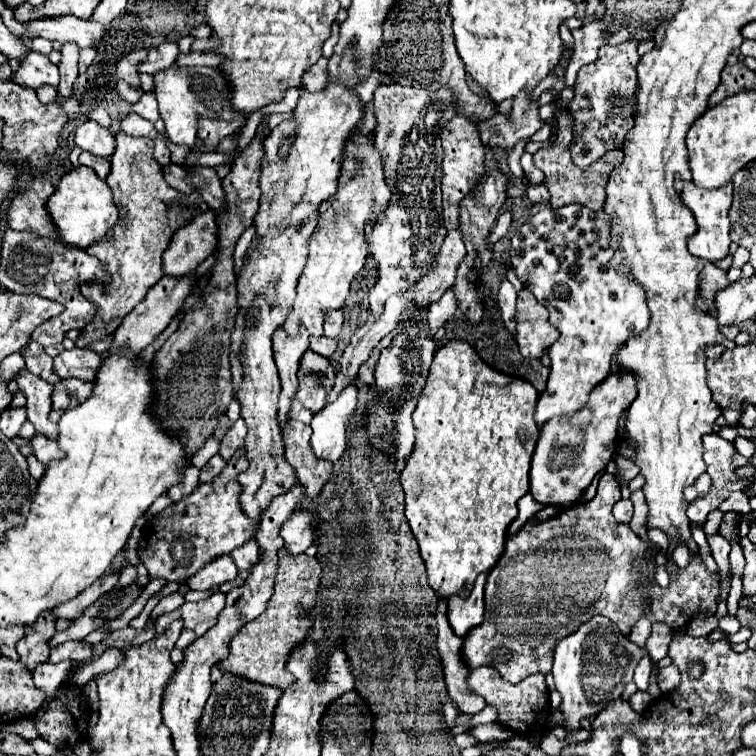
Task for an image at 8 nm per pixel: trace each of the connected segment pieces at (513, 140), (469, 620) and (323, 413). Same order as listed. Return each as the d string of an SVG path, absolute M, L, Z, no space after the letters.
M523 90L514 98L513 109L509 116L496 114L480 124L482 132L480 136L484 146L488 144L492 150L500 148L506 154L520 140L530 138L542 126L544 122L538 116L538 100L530 100Z
M488 572L480 574L470 590L460 590L448 598L448 622L452 630L460 636L468 634L472 626L478 626L484 620L484 584Z
M356 378L350 380L350 384L340 392L340 396L326 404L318 414L314 414L310 426L312 426L312 450L330 462L336 462L342 458L346 450L346 432L348 422L356 414L358 404L358 386Z

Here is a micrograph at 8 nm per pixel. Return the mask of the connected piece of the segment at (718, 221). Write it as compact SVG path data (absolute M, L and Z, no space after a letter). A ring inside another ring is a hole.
M676 174L676 192L680 194L682 202L690 208L690 212L696 218L698 230L694 236L688 238L688 250L702 258L702 260L710 260L716 262L720 258L728 256L728 248L730 248L730 255L733 255L738 249L738 244L730 240L730 220L728 220L728 208L732 204L732 182L714 188L714 190L706 190L706 188L698 188L694 182L684 182L678 174ZM731 244L731 245L730 245Z

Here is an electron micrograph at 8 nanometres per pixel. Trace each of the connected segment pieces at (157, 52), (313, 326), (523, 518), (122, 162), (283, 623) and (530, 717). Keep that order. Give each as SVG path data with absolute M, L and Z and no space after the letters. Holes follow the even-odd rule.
M162 42L160 46L156 46L156 48L152 48L148 52L148 58L142 62L140 72L154 74L158 70L166 70L166 68L170 68L170 66L176 64L178 54L180 54L178 44L174 44L174 42Z
M348 140L342 172L338 178L338 190L318 208L318 224L308 242L308 262L296 288L298 296L290 316L284 322L288 336L300 334L300 326L304 326L310 336L322 336L324 314L330 308L334 310L344 306L354 276L366 264L368 248L364 240L364 224L368 220L376 220L384 212L384 206L388 206L388 200L390 190L384 182L378 150L374 146L356 146L352 140ZM356 160L362 160L364 166L356 166Z
M526 494L526 496L522 496L520 500L518 500L518 518L510 524L510 528L508 528L508 536L512 536L512 534L516 534L538 510L542 510L544 506L540 506L538 502L534 502L534 498L530 496L530 494Z
M124 132L116 134L116 150L110 158L112 170L106 182L114 194L116 206L120 206L122 210L120 216L122 224L114 226L112 242L96 242L88 246L94 248L88 254L100 258L108 266L112 280L110 284L92 282L88 286L82 286L84 296L96 302L98 312L94 320L88 324L88 328L82 330L82 338L76 340L76 346L80 348L86 348L92 340L98 340L120 326L122 318L140 302L140 298L144 298L148 286L152 286L152 282L160 278L162 254L168 248L172 234L180 226L186 226L196 216L196 212L208 210L206 202L198 196L198 192L182 194L166 184L164 172L160 164L154 160L152 152L154 152L154 140L132 138ZM102 290L106 290L108 294L102 294Z
M280 550L278 570L274 576L274 594L268 602L268 608L256 620L246 622L236 632L236 636L230 640L230 646L228 646L230 654L218 662L218 668L222 672L242 676L252 682L266 684L266 686L274 686L274 688L290 686L294 678L286 670L288 654L300 640L308 636L308 628L310 628L310 622L300 620L296 608L298 604L310 604L314 600L314 596L310 596L310 588L312 588L310 580L312 576L316 576L316 588L318 588L320 572L322 570L316 558L310 558L306 554L290 556L290 554L284 554L284 550Z
M480 666L478 670L472 670L468 676L468 690L482 696L488 706L494 706L498 710L496 722L506 726L508 730L514 732L514 736L544 736L550 726L550 694L544 684L544 674L532 674L520 684L510 684L506 682L492 666Z

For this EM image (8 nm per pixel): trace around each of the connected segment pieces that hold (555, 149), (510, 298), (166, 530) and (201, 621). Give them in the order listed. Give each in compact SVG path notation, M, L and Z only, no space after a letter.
M564 108L558 116L558 136L556 136L556 142L554 146L550 148L542 148L534 154L534 164L544 172L544 184L548 186L550 194L552 194L552 200L550 200L550 208L558 210L566 204L582 204L590 210L600 210L604 200L606 200L606 194L604 194L604 188L608 184L608 176L612 172L612 166L616 166L616 162L620 162L622 158L622 150L620 148L614 148L612 152L606 152L598 162L594 162L592 166L588 168L578 168L574 166L574 162L570 160L570 154L568 154L568 146L572 142L572 136L574 136L574 118L572 114Z
M502 280L500 284L500 292L498 292L498 308L500 308L500 314L502 314L502 320L506 324L506 328L510 330L510 334L514 334L514 312L516 312L516 290L514 286L508 282L508 280Z
M240 448L212 482L198 484L198 488L188 498L182 498L182 502L172 504L172 516L168 506L144 526L138 554L144 566L148 568L150 578L164 578L170 582L194 576L204 564L222 554L230 554L234 548L242 546L256 534L260 520L250 518L240 508L238 474L244 470L246 450Z
M220 590L210 594L206 600L184 602L180 606L184 628L194 630L196 636L204 634L208 628L212 628L216 624L216 616L224 608L224 604L226 604L226 594Z

